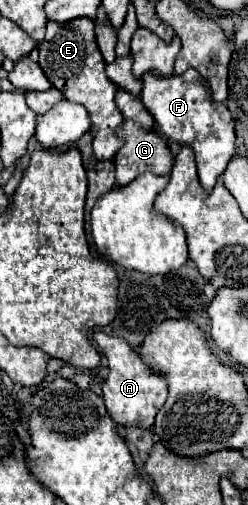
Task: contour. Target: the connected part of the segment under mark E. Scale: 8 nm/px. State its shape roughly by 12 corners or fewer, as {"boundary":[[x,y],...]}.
{"boundary":[[50,20],[40,66],[86,106],[96,158],[112,160],[124,118],[104,72],[94,22]]}

